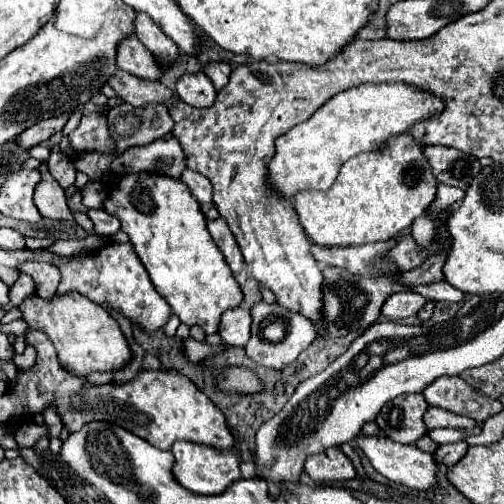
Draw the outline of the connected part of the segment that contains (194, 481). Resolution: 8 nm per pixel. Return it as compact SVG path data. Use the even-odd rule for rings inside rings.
M176 442L172 446L172 454L174 454L174 480L194 492L194 494L222 494L232 482L240 480L240 456L238 450L230 450L230 452L220 452L202 444L192 444L192 442Z

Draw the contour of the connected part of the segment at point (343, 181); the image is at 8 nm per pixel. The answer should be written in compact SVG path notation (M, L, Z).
M406 132L392 136L372 154L348 160L328 192L296 194L294 210L312 242L322 246L354 246L398 236L428 210L436 192L438 182L424 148Z

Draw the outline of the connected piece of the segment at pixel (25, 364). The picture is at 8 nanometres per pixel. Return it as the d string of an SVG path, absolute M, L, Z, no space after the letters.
M26 347L22 354L15 354L14 363L24 370L31 369L35 364L36 350L34 347Z

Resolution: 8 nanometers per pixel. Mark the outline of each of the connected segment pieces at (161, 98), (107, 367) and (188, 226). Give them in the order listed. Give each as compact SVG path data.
M124 70L114 72L114 76L108 80L108 84L114 88L118 98L132 106L142 104L154 104L154 102L166 102L172 96L172 90L160 84L158 80L144 80L138 76L132 76Z
M66 294L66 298L42 300L38 296L26 298L20 304L24 320L30 328L44 332L58 352L58 360L72 376L86 378L90 372L118 372L132 360L132 350L124 338L118 322L98 304L82 294Z
M150 174L126 176L122 178L110 196L104 200L104 210L114 214L122 222L122 232L130 236L130 242L144 264L156 292L170 304L172 314L180 318L186 326L200 326L204 334L216 334L220 316L226 310L232 310L242 304L242 290L234 280L234 274L228 270L222 252L210 238L206 230L206 220L200 210L200 204L192 198L192 194L182 186L180 180L172 178L154 178Z

